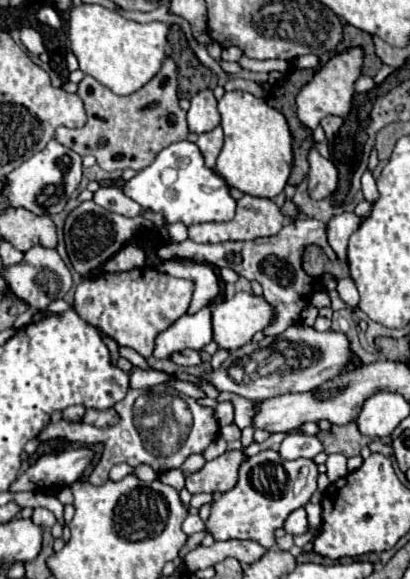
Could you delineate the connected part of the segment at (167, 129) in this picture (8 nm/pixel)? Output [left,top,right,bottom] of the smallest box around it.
[55,57,189,171]

